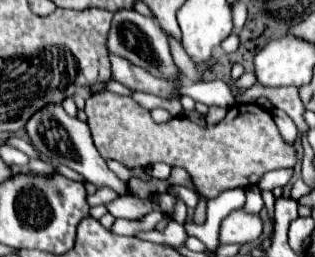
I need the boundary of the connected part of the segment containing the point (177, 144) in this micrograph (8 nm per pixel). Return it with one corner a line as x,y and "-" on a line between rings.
97,91
85,101
87,123
97,151
103,159
117,159
129,169
147,167
163,161
171,167
189,171
195,187
207,199
217,197
225,189
255,187
259,179
273,169
295,167
297,151
287,143
271,113
255,103
239,103
229,107
225,119
205,129
187,117
173,117
167,123
155,123
151,113
137,105
131,97
111,91

